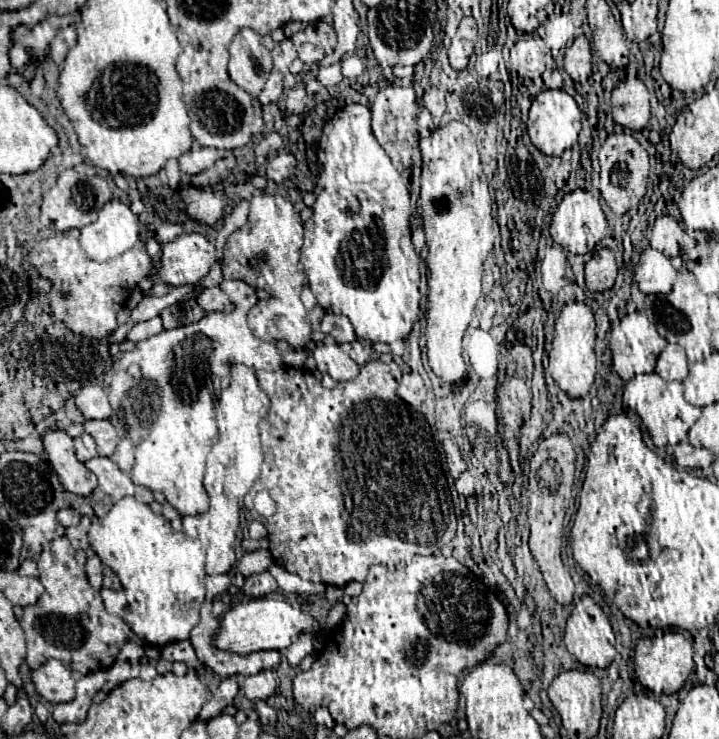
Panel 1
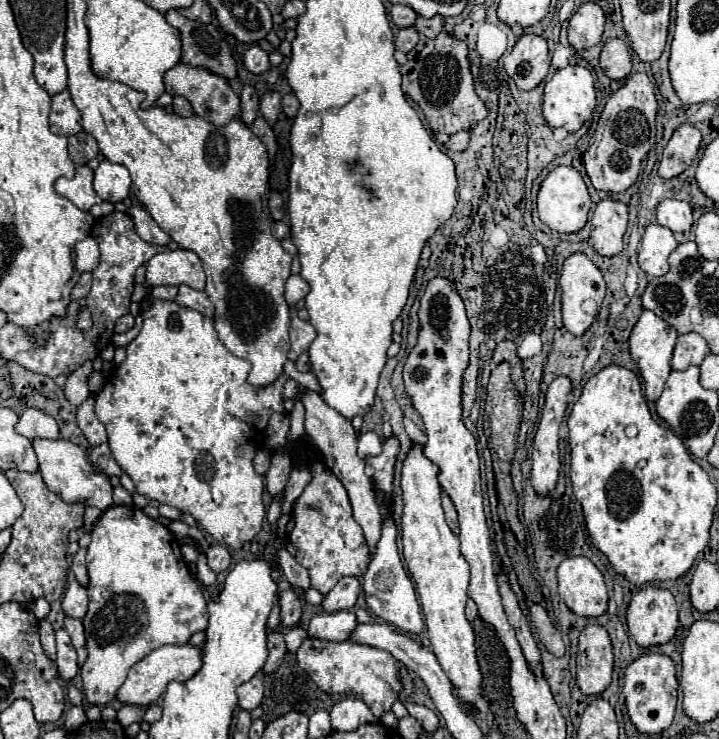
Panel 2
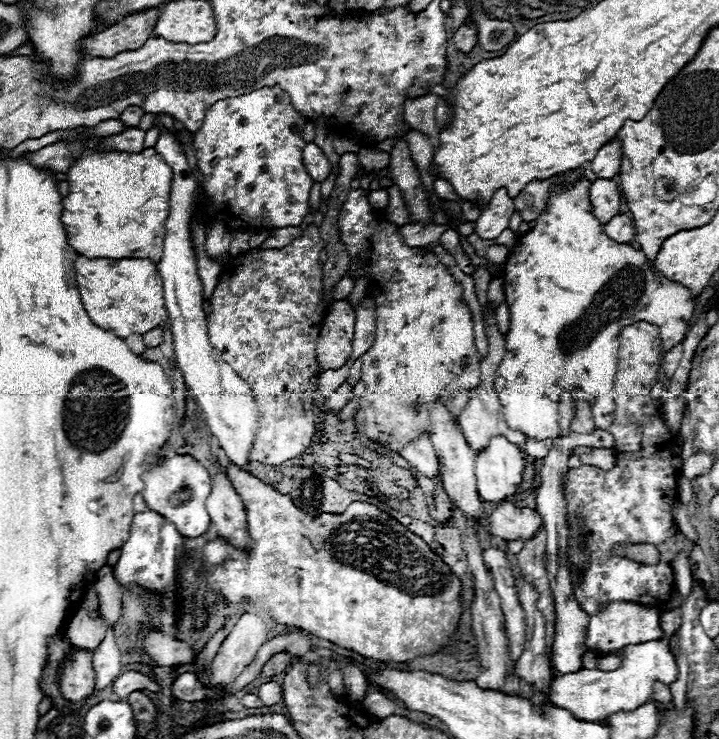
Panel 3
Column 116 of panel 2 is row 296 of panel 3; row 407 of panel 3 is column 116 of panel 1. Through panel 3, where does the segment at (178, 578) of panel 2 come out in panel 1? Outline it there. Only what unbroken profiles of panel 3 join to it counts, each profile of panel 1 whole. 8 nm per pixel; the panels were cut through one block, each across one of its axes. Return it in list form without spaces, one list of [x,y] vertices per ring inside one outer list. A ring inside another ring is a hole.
[[[124,496],[104,518],[92,520],[88,542],[102,564],[112,568],[122,582],[122,590],[100,592],[110,614],[124,618],[146,646],[166,646],[190,638],[206,596],[204,552],[196,540],[174,530],[148,504],[138,502],[134,496]]]

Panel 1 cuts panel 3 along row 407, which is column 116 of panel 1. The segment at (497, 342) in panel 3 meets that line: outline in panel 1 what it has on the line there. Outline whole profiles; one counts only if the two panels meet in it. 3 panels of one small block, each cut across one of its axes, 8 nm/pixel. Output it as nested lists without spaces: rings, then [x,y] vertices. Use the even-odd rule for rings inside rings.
[[[92,458],[86,462],[86,468],[90,468],[98,478],[98,486],[90,494],[96,516],[106,516],[108,508],[122,496],[136,496],[140,502],[148,504],[154,500],[150,492],[138,492],[138,486],[132,484],[130,476],[120,472],[110,458]]]

